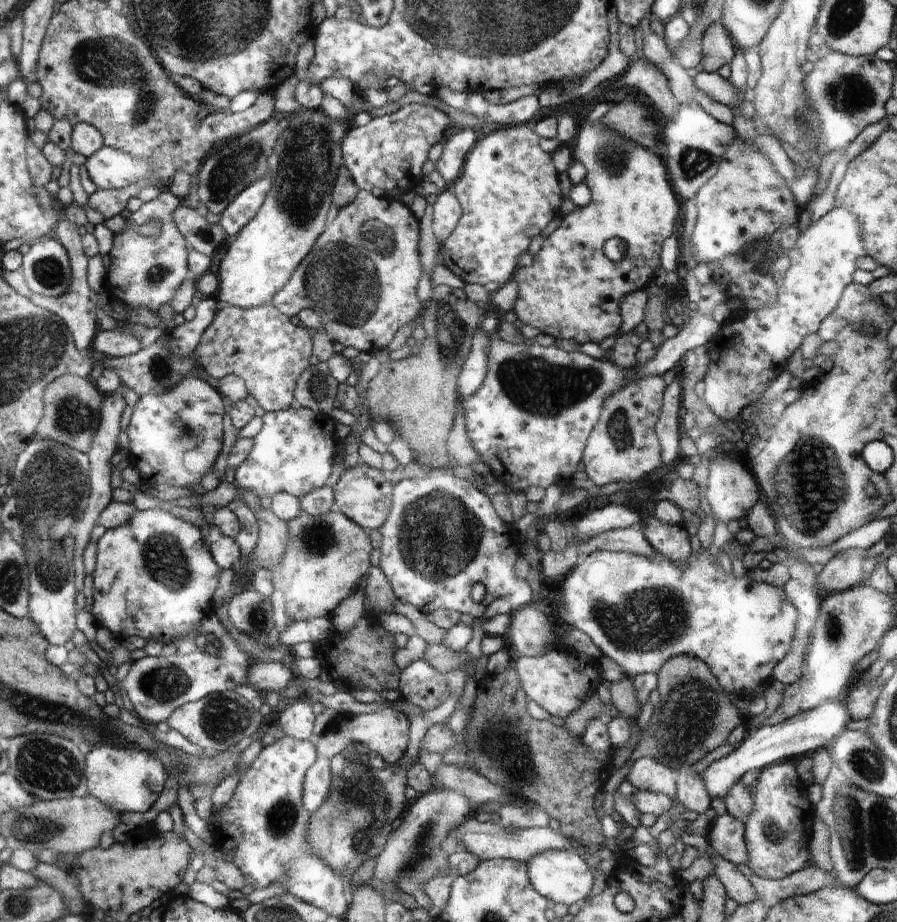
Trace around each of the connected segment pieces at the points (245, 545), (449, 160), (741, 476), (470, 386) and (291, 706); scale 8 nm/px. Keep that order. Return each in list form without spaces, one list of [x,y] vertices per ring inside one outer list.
[[[237,498],[232,500],[227,507],[235,513],[241,521],[241,529],[235,536],[235,541],[239,544],[241,559],[251,556],[254,547],[259,539],[259,526],[255,514],[249,509],[249,506]]]
[[[470,128],[460,130],[460,132],[453,132],[452,136],[444,142],[444,151],[437,161],[437,170],[448,187],[452,182],[459,180],[462,166],[465,165],[464,158],[475,144],[476,136],[474,136],[474,130],[470,130]]]
[[[721,449],[721,452],[715,456],[713,461],[708,465],[709,477],[708,486],[703,490],[705,498],[712,508],[713,518],[728,523],[730,520],[739,520],[746,518],[750,510],[758,504],[758,486],[754,482],[754,478],[746,472],[746,468],[742,464],[738,464],[736,460],[728,456],[728,450]]]
[[[478,328],[471,342],[471,351],[460,370],[460,396],[474,394],[484,382],[487,373],[489,335]]]
[[[293,700],[280,709],[277,718],[278,727],[284,734],[301,741],[314,741],[314,724],[316,724],[315,702]]]

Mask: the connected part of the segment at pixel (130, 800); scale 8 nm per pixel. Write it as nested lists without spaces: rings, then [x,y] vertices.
[[[108,743],[94,745],[85,756],[88,766],[88,794],[99,798],[109,809],[123,812],[146,812],[164,790],[166,772],[162,761],[149,750],[118,749]]]

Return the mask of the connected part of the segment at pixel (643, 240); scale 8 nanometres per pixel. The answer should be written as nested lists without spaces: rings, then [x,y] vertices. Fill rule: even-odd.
[[[600,120],[579,126],[572,158],[580,160],[586,168],[584,180],[590,186],[592,200],[586,208],[573,210],[562,224],[558,224],[558,230],[544,239],[541,250],[533,256],[532,266],[516,270],[513,280],[518,282],[519,295],[512,310],[524,325],[534,326],[554,338],[570,338],[577,344],[599,344],[609,336],[619,336],[623,323],[620,302],[627,294],[644,288],[654,276],[654,270],[660,264],[660,246],[672,234],[680,206],[668,184],[662,160],[640,144],[603,125]],[[614,236],[620,238],[625,248],[624,256],[616,262],[608,259],[602,251],[606,240]]]

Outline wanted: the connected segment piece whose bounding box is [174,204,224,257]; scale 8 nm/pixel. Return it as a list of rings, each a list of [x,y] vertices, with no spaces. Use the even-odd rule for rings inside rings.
[[[189,204],[179,206],[175,210],[174,221],[179,227],[180,232],[191,243],[194,252],[210,257],[210,254],[220,246],[220,242],[224,238],[222,230],[218,226],[212,226],[212,223],[207,222]]]

